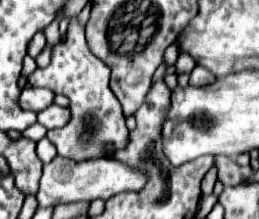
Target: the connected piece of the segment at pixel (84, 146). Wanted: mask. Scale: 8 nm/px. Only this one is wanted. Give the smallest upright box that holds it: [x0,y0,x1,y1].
[28,17,128,161]

